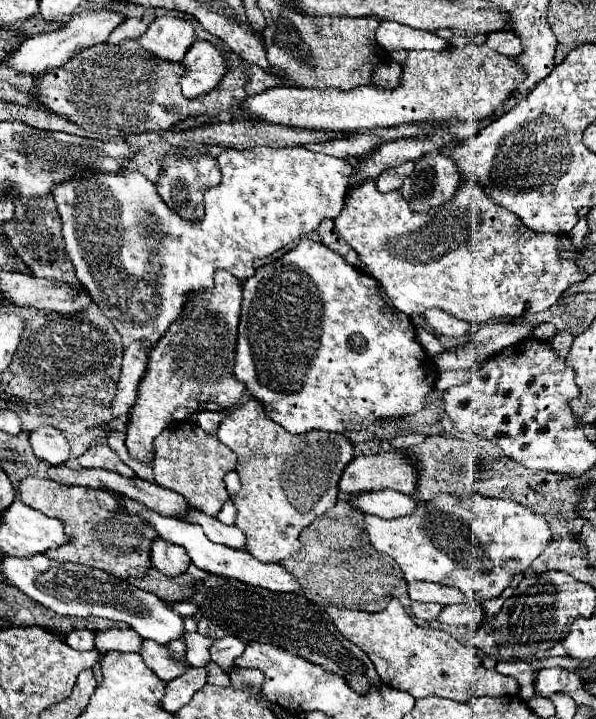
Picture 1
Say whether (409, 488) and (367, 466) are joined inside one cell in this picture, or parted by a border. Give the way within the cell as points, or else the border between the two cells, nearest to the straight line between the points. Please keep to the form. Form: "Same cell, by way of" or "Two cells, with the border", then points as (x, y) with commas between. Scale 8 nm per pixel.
Same cell, by way of (387, 478)

